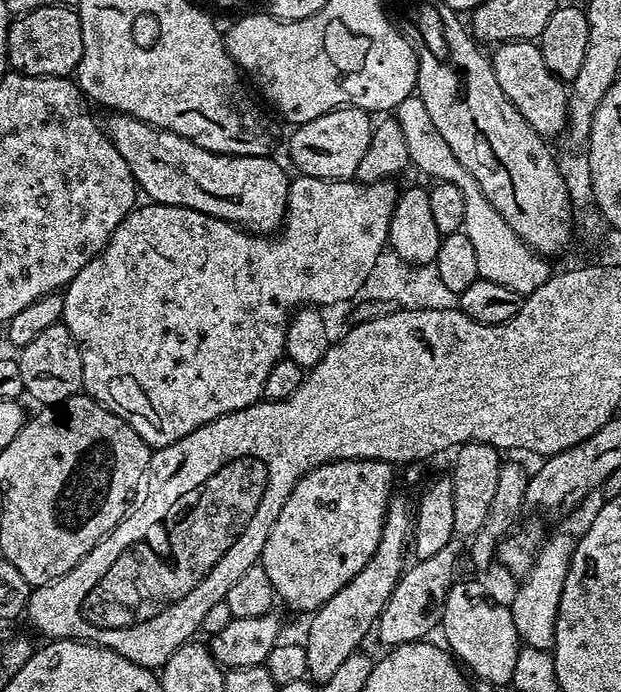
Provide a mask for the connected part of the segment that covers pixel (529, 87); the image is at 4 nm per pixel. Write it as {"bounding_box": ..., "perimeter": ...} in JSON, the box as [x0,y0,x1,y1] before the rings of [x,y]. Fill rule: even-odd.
{"bounding_box":[490,40,568,138],"perimeter":[[[509,40],[506,44],[495,45],[490,59],[494,78],[502,86],[502,94],[526,118],[530,127],[545,138],[551,138],[568,127],[568,93],[565,81],[559,80],[546,66],[540,53],[539,43],[530,40]]]}

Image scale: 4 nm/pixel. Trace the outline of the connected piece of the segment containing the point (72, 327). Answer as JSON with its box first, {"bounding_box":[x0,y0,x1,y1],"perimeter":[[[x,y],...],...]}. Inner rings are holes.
{"bounding_box":[62,175,398,449],"perimeter":[[[297,175],[295,179],[288,185],[288,213],[284,216],[282,231],[279,234],[253,234],[241,230],[235,224],[227,224],[224,220],[214,218],[210,214],[202,214],[198,210],[190,210],[182,206],[170,206],[169,204],[153,204],[151,202],[141,203],[139,206],[133,208],[132,213],[126,217],[118,227],[114,230],[114,234],[108,239],[108,244],[99,252],[90,262],[86,262],[86,266],[82,266],[82,270],[78,270],[78,274],[74,274],[74,278],[68,283],[68,287],[63,289],[62,295],[64,297],[64,315],[62,323],[68,328],[70,335],[73,336],[74,342],[80,348],[81,364],[82,364],[82,378],[83,391],[92,399],[102,405],[103,408],[108,408],[114,414],[118,414],[123,420],[133,428],[138,435],[142,437],[153,449],[165,448],[174,442],[178,442],[178,438],[186,438],[186,434],[190,434],[194,430],[198,430],[202,426],[206,426],[210,422],[214,422],[214,418],[225,416],[231,412],[242,410],[246,406],[257,403],[264,395],[264,383],[266,377],[270,374],[270,370],[274,370],[274,366],[285,355],[284,343],[286,342],[286,330],[288,329],[288,321],[297,308],[305,306],[325,306],[324,304],[340,304],[343,300],[352,302],[357,299],[359,291],[362,289],[362,284],[366,282],[366,278],[370,275],[370,270],[374,267],[374,262],[377,261],[378,256],[386,251],[388,243],[388,223],[394,214],[394,206],[396,205],[396,198],[398,195],[398,188],[395,188],[395,183],[392,180],[379,180],[377,184],[362,184],[355,179],[350,180],[319,180],[313,176]]]}

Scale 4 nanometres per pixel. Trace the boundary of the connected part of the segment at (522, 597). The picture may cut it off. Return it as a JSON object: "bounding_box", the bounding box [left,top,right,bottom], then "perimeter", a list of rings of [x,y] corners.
{"bounding_box":[510,532,576,650],"perimeter":[[[564,532],[554,533],[549,540],[547,537],[536,555],[531,571],[519,581],[520,589],[517,590],[516,597],[510,600],[510,607],[514,626],[525,645],[547,650],[552,647],[558,618],[558,602],[562,602],[562,586],[570,570],[570,558],[576,548],[576,542],[575,535],[567,536]]]}

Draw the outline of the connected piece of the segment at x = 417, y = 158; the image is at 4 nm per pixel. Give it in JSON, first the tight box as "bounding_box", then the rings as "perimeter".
{"bounding_box":[394,94,550,298],"perimeter":[[[413,94],[406,97],[394,109],[394,118],[402,126],[402,134],[406,137],[406,150],[411,167],[413,169],[416,167],[422,175],[429,176],[429,181],[450,182],[458,186],[458,190],[462,190],[464,207],[462,231],[474,245],[474,258],[478,262],[480,279],[502,282],[502,286],[510,286],[510,290],[517,292],[521,298],[546,283],[550,275],[549,261],[539,252],[535,252],[525,240],[518,238],[518,234],[510,230],[506,218],[502,218],[502,214],[498,214],[498,210],[490,206],[490,198],[482,194],[482,186],[478,186],[474,174],[470,174],[470,170],[466,170],[466,166],[458,162],[454,150],[450,150],[450,145],[446,143],[446,138],[438,134],[438,126],[434,126],[430,113],[426,111],[426,102],[422,102],[420,95]]]}

